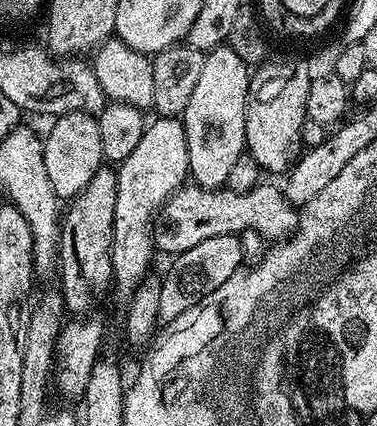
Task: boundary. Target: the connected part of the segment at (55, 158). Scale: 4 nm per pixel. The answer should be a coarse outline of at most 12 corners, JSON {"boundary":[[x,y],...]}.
{"boundary":[[92,113],[54,117],[43,140],[49,182],[61,198],[83,192],[104,167]]}

